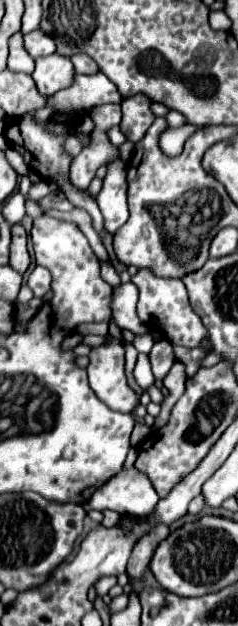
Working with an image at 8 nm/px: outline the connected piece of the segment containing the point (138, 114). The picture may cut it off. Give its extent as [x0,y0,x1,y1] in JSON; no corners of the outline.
[121,94,155,142]

